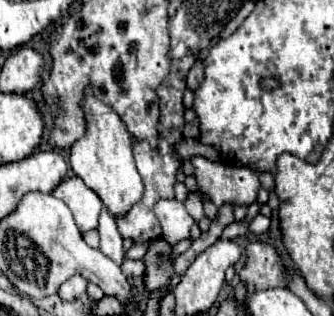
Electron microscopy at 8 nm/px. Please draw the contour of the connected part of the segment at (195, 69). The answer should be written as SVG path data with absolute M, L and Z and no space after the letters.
M197 61L197 63L191 67L189 75L187 75L187 87L189 87L191 91L197 91L197 87L199 87L201 81L203 81L203 73L205 73L205 61Z

